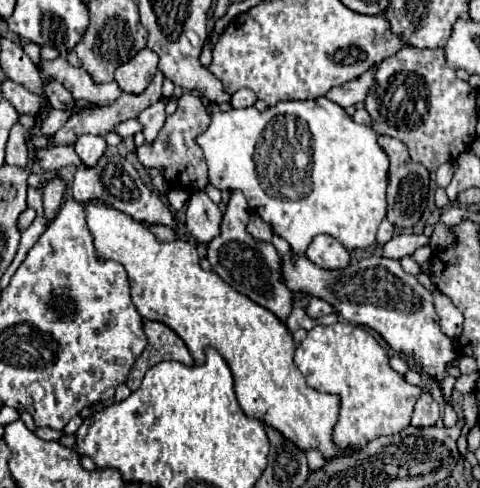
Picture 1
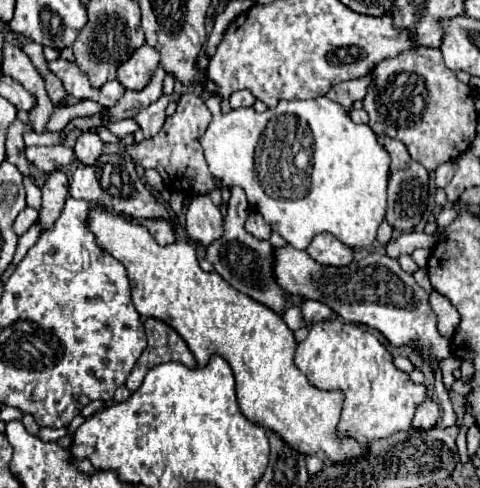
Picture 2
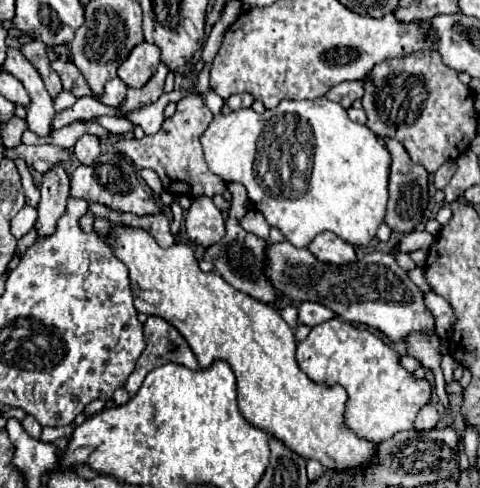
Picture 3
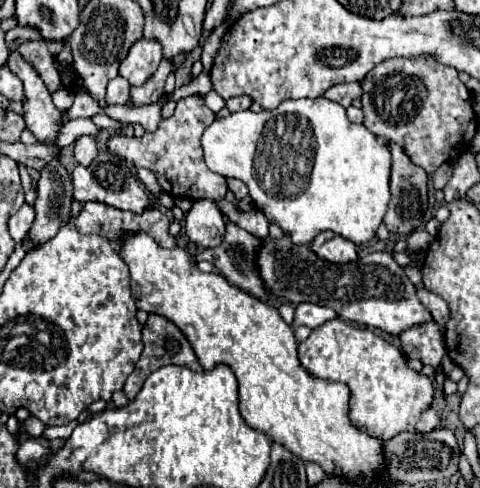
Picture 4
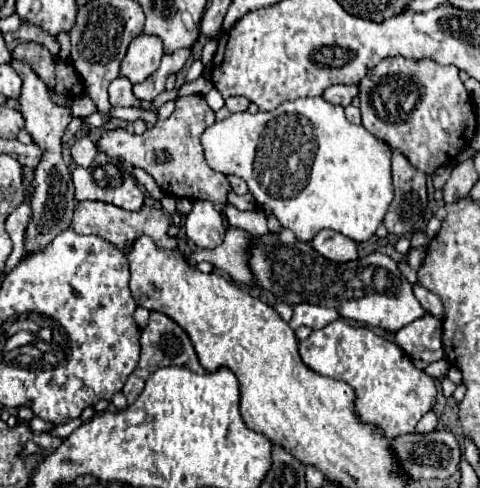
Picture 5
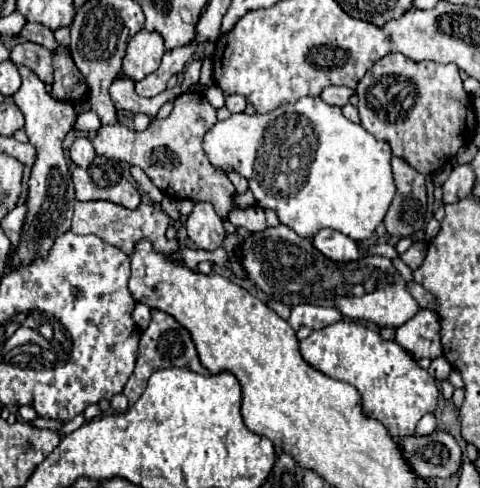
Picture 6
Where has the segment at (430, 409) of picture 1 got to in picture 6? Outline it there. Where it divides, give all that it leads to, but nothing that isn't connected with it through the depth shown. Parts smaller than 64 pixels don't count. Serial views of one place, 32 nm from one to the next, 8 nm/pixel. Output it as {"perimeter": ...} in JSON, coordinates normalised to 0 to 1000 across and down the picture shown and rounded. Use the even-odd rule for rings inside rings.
{"perimeter":[[[883,848],[867,873],[867,889],[883,893],[883,889],[900,889],[908,881],[908,852],[904,848]]]}

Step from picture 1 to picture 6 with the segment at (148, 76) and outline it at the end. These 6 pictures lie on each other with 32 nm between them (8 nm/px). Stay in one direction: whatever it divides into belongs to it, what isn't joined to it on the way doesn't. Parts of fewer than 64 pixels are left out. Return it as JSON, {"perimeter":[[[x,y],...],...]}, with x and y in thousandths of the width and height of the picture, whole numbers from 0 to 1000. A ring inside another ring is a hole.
{"perimeter":[[[292,61],[267,86],[267,102],[254,127],[254,152],[279,168],[292,168],[333,135],[338,115],[342,115],[338,74],[325,66]]]}

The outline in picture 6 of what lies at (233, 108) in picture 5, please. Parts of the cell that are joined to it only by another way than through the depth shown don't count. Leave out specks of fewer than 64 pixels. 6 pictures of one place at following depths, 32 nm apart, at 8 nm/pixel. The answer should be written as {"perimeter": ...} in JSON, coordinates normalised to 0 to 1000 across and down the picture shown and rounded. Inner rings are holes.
{"perimeter":[[[496,193],[471,201],[471,221],[475,221],[479,230],[508,230],[513,213],[517,213],[513,201],[508,201],[508,197],[496,197]]]}

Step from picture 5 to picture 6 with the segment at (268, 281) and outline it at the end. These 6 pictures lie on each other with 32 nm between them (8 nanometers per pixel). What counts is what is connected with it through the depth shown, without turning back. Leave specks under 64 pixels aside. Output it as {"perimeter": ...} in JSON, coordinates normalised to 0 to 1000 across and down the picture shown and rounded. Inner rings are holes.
{"perimeter":[[[588,459],[538,480],[513,480],[496,520],[504,525],[517,570],[546,598],[600,627],[696,627],[729,656],[763,656],[804,672],[833,672],[879,635],[850,598],[850,578],[829,561],[813,529],[763,525],[721,541],[692,537],[650,504],[650,492],[625,488]]]}

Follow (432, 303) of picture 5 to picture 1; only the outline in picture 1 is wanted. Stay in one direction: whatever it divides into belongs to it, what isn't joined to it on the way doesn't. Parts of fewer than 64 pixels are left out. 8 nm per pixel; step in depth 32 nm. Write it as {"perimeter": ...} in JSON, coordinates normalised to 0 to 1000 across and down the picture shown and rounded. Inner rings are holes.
{"perimeter":[[[904,594],[904,623],[908,623],[908,635],[917,643],[917,672],[929,689],[938,689],[942,697],[954,697],[958,693],[958,680],[963,680],[963,639],[942,623],[942,615],[933,615],[933,607],[925,607],[921,598]]]}

